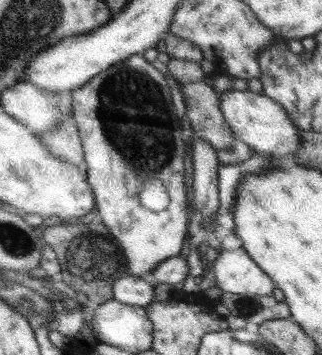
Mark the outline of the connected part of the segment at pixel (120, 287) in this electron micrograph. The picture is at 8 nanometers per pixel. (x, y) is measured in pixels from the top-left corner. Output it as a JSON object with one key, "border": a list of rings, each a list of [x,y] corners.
{"border":[[[126,275],[114,281],[112,293],[116,301],[131,306],[145,307],[156,299],[154,285],[134,275]]]}

